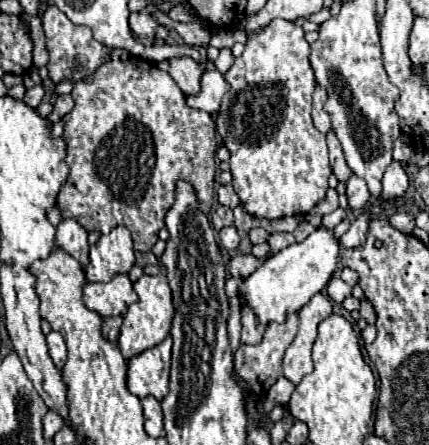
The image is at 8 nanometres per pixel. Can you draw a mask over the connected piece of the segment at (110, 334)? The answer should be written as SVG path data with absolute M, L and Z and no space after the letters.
M115 316L115 318L103 318L103 336L105 336L111 344L117 344L119 328L121 328L121 318L119 318L119 316Z

